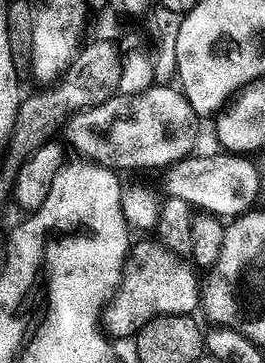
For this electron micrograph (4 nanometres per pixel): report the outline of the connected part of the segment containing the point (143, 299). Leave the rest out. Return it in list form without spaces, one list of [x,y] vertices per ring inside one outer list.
[[[134,240],[129,246],[121,283],[103,314],[103,327],[112,338],[132,338],[156,317],[198,312],[202,286],[199,277],[197,281],[198,270],[182,254],[161,244],[160,240],[152,240]]]

